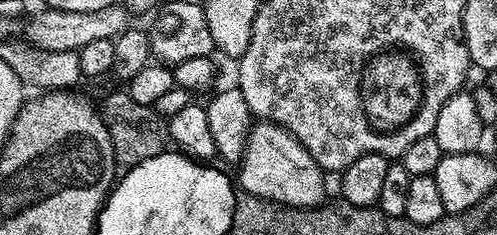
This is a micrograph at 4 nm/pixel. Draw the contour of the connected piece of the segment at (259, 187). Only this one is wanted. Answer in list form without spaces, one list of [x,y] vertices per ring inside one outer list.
[[[257,121],[249,128],[245,152],[239,164],[241,188],[255,197],[270,199],[288,207],[315,207],[326,198],[326,172],[313,160],[311,153],[286,127],[270,121]]]

